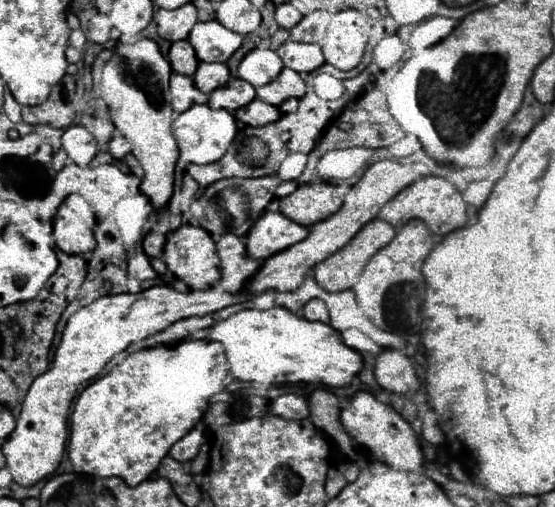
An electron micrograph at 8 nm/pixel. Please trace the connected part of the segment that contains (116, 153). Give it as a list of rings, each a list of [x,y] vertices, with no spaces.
[[[116,134],[112,140],[110,140],[110,152],[114,158],[124,158],[126,154],[130,154],[132,146],[130,142],[122,136],[122,134]]]

